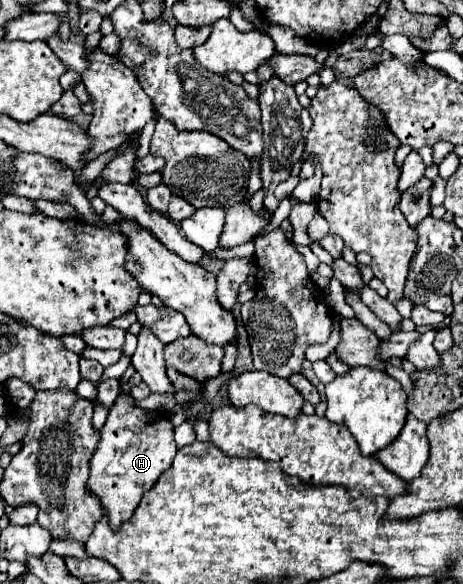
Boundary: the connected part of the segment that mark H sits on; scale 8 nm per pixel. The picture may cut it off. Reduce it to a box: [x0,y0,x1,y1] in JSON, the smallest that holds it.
[88,393,178,529]

